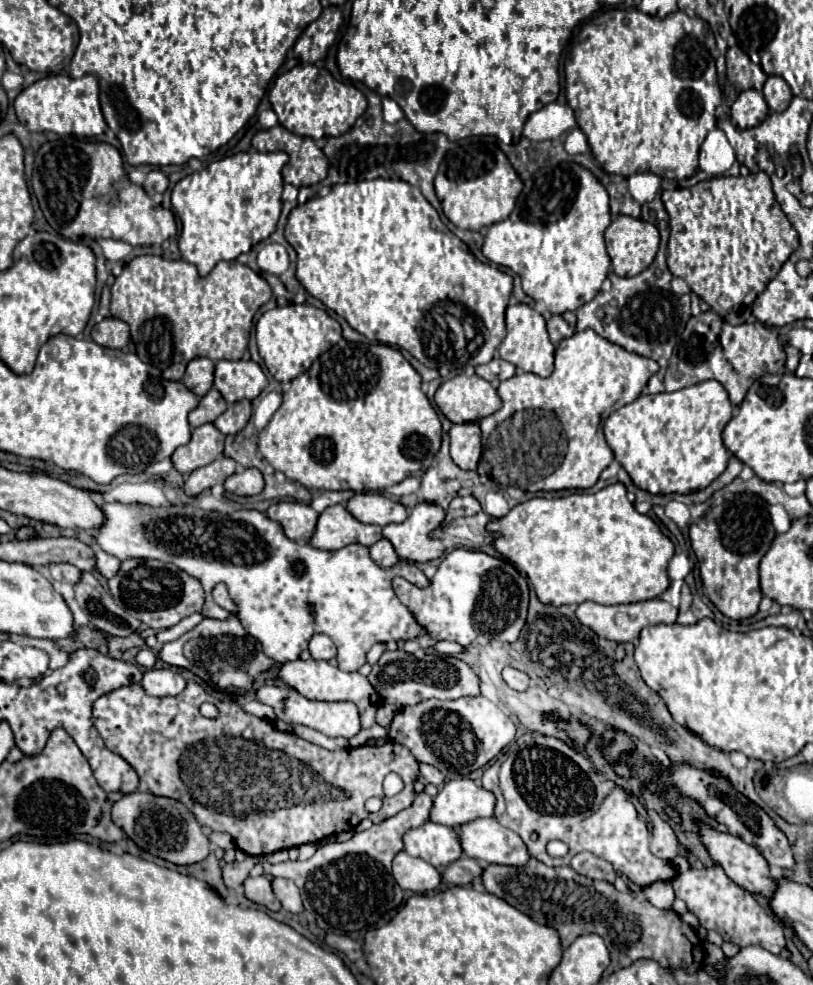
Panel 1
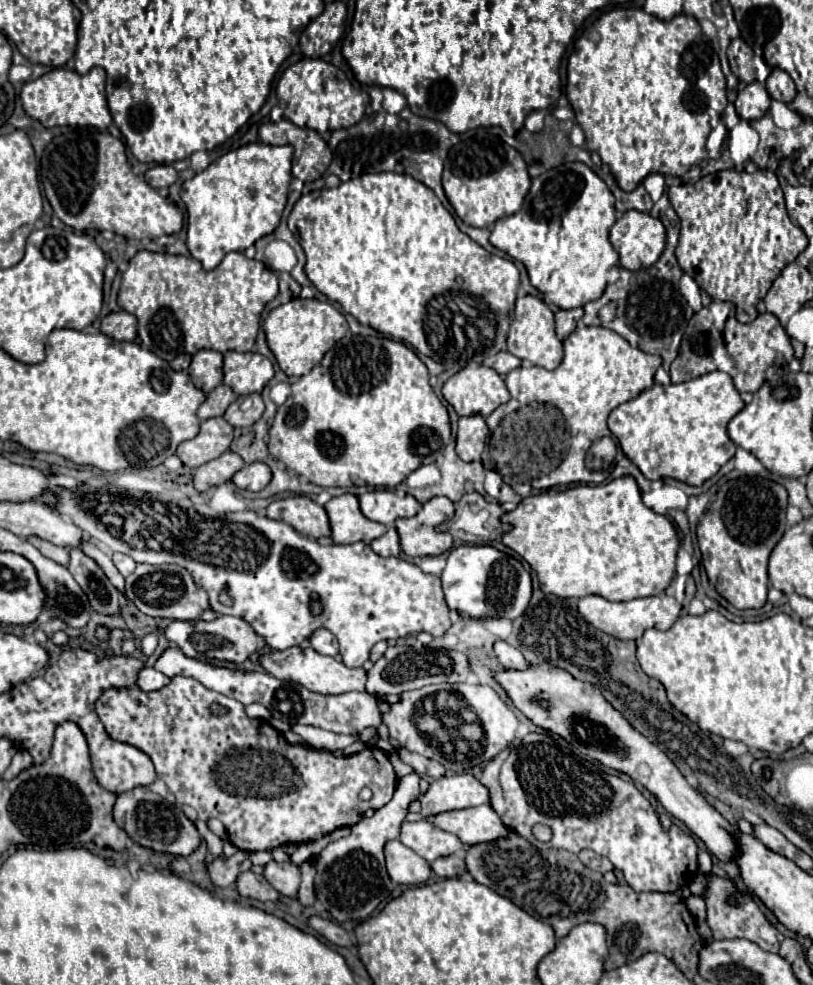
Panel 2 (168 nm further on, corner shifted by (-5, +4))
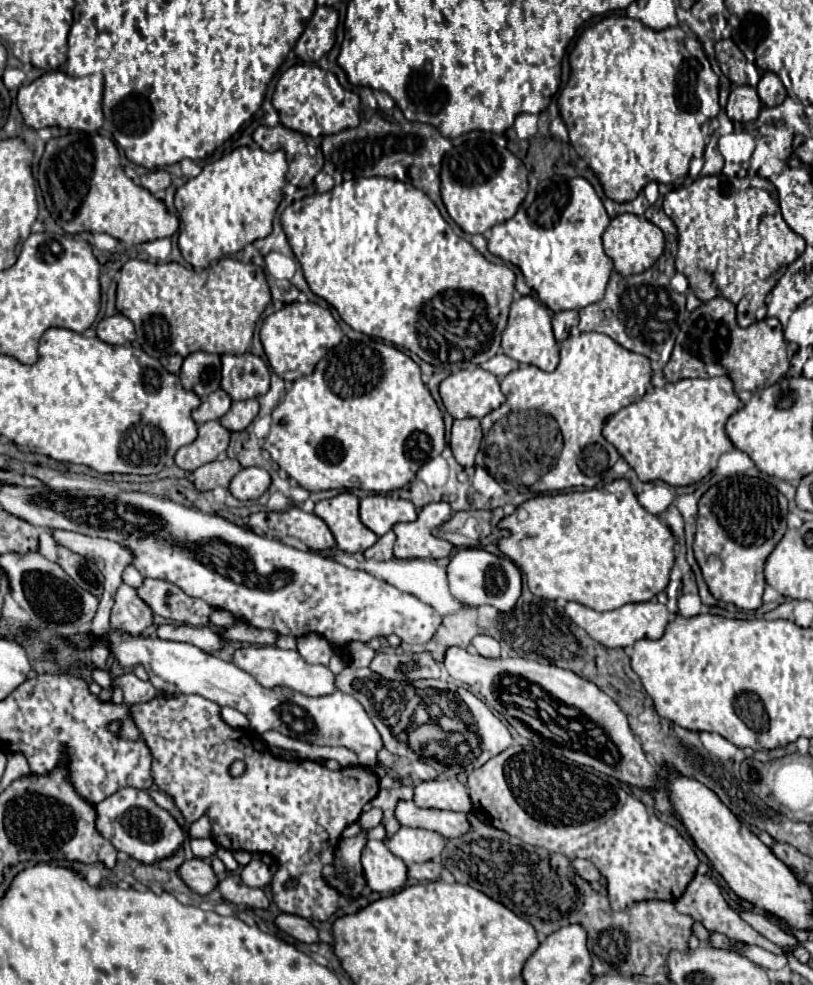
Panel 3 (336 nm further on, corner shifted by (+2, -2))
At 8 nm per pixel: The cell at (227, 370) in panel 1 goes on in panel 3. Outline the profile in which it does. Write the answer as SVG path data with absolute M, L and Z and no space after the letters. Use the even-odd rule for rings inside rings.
M222 355L222 389L234 401L260 397L268 387L270 369L258 355Z

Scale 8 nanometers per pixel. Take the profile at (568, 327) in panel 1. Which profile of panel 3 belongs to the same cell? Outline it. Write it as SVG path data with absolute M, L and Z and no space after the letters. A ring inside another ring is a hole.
M560 311L560 313L554 313L552 317L554 335L560 343L570 335L570 329L576 325L578 325L578 311Z

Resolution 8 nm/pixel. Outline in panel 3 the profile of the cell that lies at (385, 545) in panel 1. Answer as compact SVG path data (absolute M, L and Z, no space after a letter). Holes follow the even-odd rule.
M388 531L386 535L382 535L370 549L364 551L364 557L368 559L376 559L376 561L390 561L394 557L392 547L394 547L394 531Z

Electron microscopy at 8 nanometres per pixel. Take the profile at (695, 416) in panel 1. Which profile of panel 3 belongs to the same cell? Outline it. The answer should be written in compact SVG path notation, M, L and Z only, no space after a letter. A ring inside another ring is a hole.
M728 377L680 379L660 389L650 389L636 403L620 409L604 425L604 439L612 443L640 481L664 481L668 485L692 485L704 479L722 453L734 449L724 425L744 403L734 393Z

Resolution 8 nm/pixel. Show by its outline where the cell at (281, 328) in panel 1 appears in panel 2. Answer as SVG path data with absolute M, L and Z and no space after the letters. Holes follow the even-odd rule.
M293 299L285 305L275 307L267 315L263 331L281 371L289 377L301 377L321 363L323 355L349 331L349 325L345 317L329 303L317 299Z

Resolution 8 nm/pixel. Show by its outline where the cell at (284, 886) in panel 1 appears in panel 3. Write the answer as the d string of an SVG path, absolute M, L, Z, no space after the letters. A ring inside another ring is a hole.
M252 859L248 865L242 867L240 879L248 887L268 887L272 881L272 873L268 865L264 865L260 859Z

